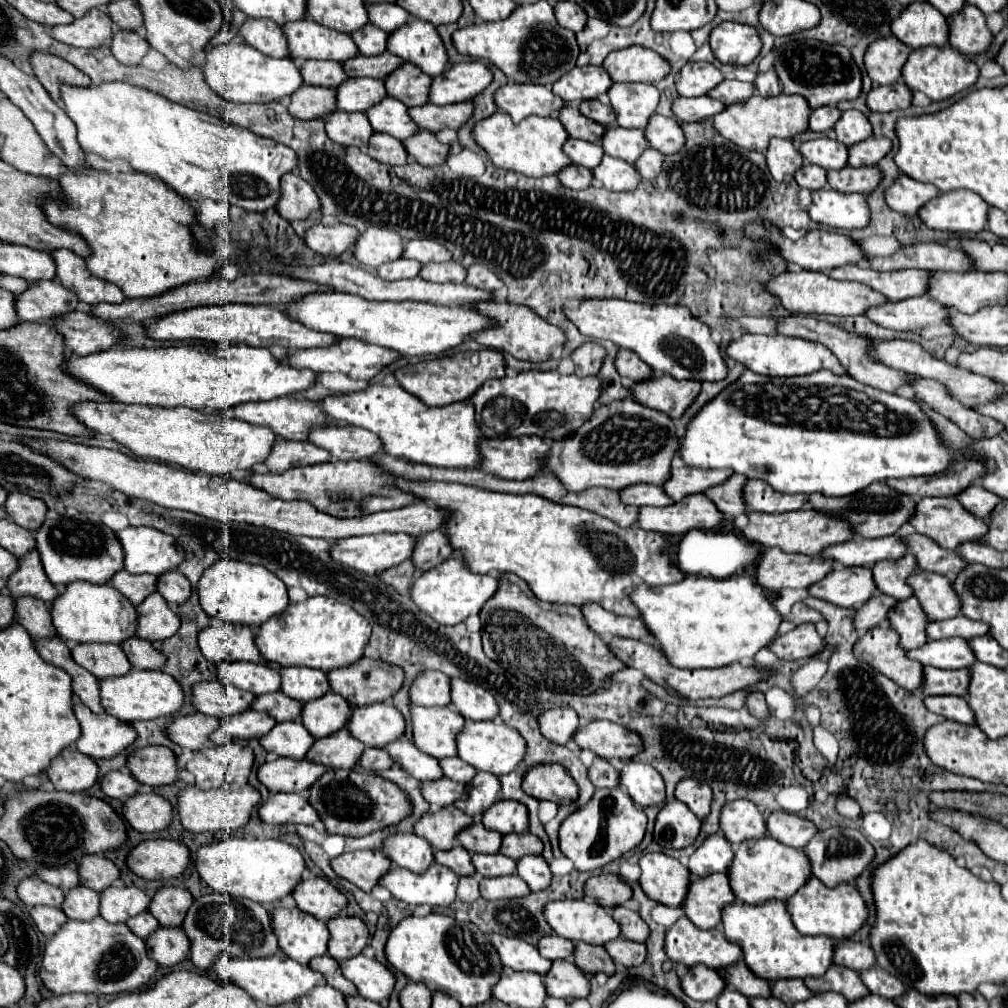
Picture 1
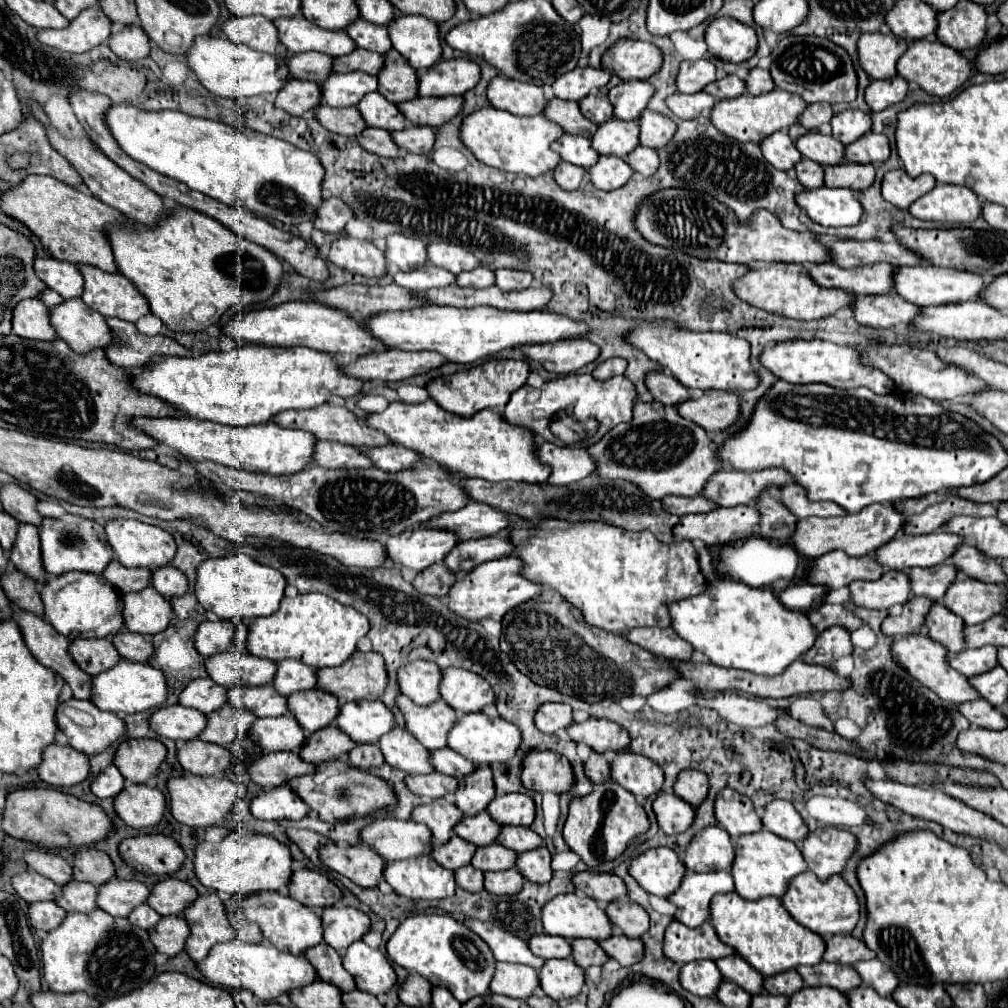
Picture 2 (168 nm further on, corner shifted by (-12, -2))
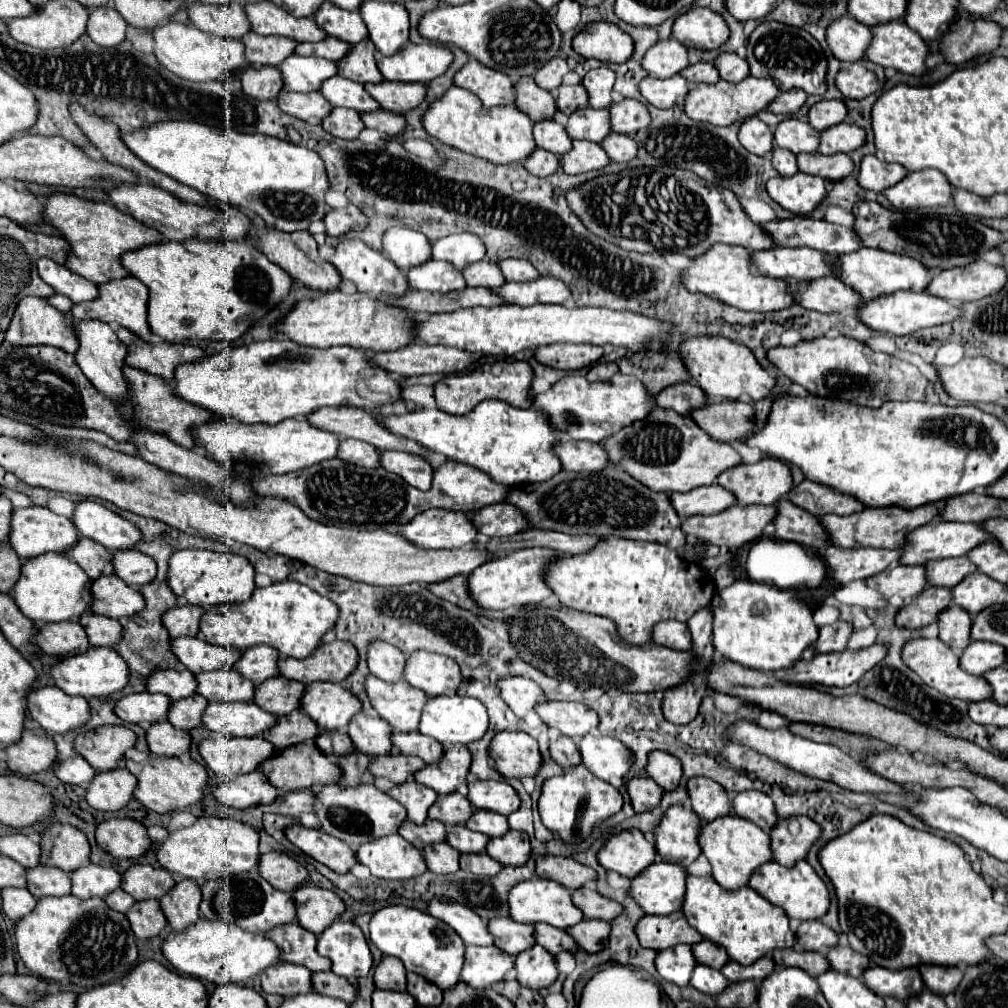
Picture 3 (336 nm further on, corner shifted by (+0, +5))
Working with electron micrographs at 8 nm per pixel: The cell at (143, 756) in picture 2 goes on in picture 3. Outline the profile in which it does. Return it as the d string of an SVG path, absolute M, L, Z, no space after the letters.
M101 726L75 740L77 752L99 772L109 772L119 766L129 748L135 748L137 734L125 726Z

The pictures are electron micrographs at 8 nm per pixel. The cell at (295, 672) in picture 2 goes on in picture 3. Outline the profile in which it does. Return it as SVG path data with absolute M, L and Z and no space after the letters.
M253 646L243 652L243 658L235 666L245 678L253 682L265 682L279 676L279 652L273 646Z

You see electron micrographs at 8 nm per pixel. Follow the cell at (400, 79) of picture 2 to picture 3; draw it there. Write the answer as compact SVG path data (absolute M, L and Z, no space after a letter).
M369 38L355 44L351 48L351 54L347 58L343 58L343 62L339 62L339 74L349 80L361 82L361 84L383 82L385 78L383 78L381 70L377 68L375 52L377 52L377 48Z

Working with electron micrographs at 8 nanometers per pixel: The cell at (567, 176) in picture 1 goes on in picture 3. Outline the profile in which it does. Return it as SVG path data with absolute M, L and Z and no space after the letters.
M535 148L535 154L531 154L531 158L527 158L527 162L523 166L533 176L551 176L551 174L555 174L559 170L561 160L559 160L559 156L547 152L547 150Z

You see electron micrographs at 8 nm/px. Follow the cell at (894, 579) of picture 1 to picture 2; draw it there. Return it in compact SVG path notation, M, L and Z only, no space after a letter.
M947 561L931 569L911 569L909 577L911 577L911 589L915 595L923 595L923 597L941 601L949 585L957 581L959 569L951 561Z

